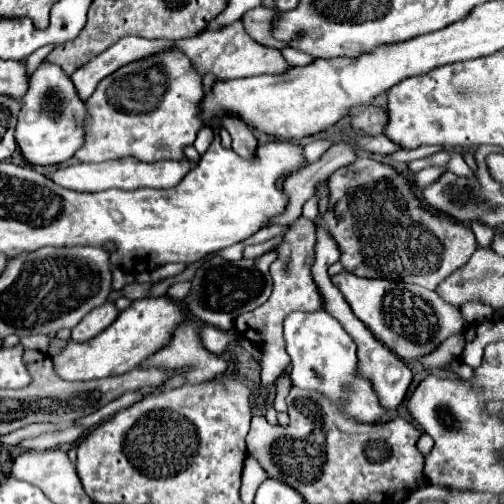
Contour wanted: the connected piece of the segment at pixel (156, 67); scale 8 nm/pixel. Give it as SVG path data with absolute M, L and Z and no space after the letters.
M178 50L164 52L156 58L146 58L122 66L108 78L104 78L96 92L88 98L88 114L84 120L84 144L74 154L80 162L104 162L124 156L134 156L140 162L158 162L158 160L176 160L184 162L184 148L194 144L196 132L202 128L198 118L198 102L202 100L202 78L192 70L192 64Z

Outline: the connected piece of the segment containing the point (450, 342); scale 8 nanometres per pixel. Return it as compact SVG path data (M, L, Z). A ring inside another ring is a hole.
M454 334L452 338L446 338L444 342L440 342L432 354L426 354L418 360L422 362L422 366L442 366L442 364L448 364L454 358L458 358L462 348L464 348L464 336Z

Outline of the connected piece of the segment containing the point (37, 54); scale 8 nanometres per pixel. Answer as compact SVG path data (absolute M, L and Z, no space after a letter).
M50 44L43 46L33 52L26 60L27 72L28 76L31 76L34 71L41 64L42 60L46 58L46 56L54 49L55 45Z

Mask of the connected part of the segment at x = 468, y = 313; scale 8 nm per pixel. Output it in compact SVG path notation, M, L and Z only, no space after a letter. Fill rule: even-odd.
M468 300L468 302L460 304L460 312L468 324L480 324L480 322L486 322L492 318L494 308L480 300Z

